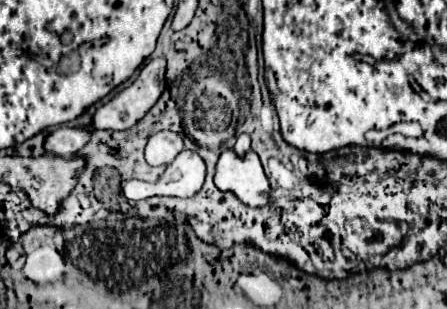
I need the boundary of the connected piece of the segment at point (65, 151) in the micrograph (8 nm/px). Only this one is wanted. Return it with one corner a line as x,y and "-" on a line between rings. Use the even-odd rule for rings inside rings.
62,125
46,137
44,149
46,149
46,153
70,157
70,155
78,153
88,141
90,141
90,131
88,129
72,129
72,127

